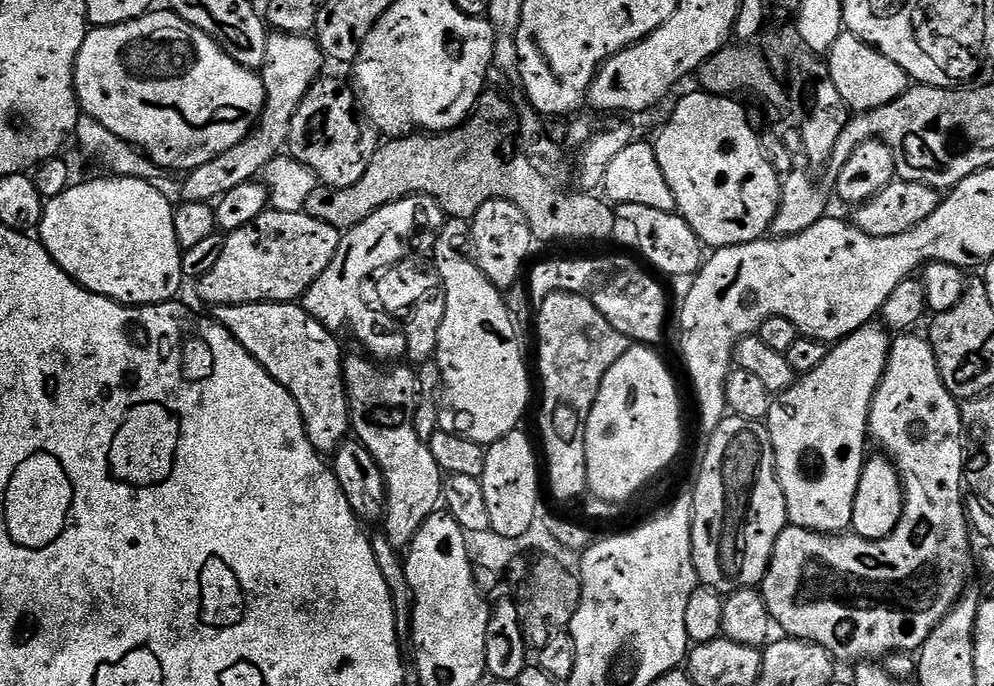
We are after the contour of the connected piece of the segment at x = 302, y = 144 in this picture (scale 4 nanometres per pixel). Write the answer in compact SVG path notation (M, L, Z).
M317 80L302 98L288 135L290 155L314 170L321 185L335 189L354 186L366 174L366 166L370 166L378 147L376 129L362 115L357 93L348 88L340 80Z

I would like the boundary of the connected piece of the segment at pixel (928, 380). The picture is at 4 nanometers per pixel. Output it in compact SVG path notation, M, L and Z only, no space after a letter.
M900 334L892 340L892 349L888 351L888 361L882 382L872 399L870 406L870 418L868 419L868 434L873 441L881 444L883 451L887 453L893 464L902 466L902 483L904 485L904 509L898 526L886 538L881 540L867 540L855 534L825 534L823 532L811 532L805 528L785 528L784 533L778 538L778 542L772 551L772 561L768 563L768 569L762 581L764 601L768 607L768 615L781 628L781 633L797 640L810 640L814 644L821 644L824 649L832 653L837 661L852 660L851 662L876 662L892 652L915 653L930 638L934 626L946 618L946 614L956 605L957 600L964 595L969 587L968 575L974 568L974 548L972 552L972 540L970 535L970 523L966 511L966 492L964 483L964 462L966 459L966 421L961 405L956 397L946 390L946 382L942 382L942 374L938 370L936 355L932 349L932 343L923 335L908 336L912 334Z

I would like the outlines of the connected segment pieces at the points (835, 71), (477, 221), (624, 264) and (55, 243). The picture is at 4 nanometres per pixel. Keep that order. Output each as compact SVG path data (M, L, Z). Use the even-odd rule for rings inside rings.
M847 30L841 32L834 46L828 49L826 71L834 86L838 86L838 94L842 94L842 102L846 102L848 109L856 114L886 106L897 100L910 87L910 78L906 70L898 66L898 62L890 62L886 54L862 42L853 32Z
M491 200L480 207L478 214L472 216L470 223L472 250L476 265L482 270L482 274L486 274L486 278L490 278L493 286L501 290L514 287L519 280L521 283L526 265L529 263L528 255L532 252L532 244L534 245L534 237L526 222L526 214L522 214L522 210L514 206L514 202Z
M600 256L597 260L548 260L545 264L534 264L526 276L533 301L545 300L551 292L573 292L594 302L602 310L602 318L618 334L626 334L628 341L640 346L660 346L663 342L664 327L668 324L668 296L655 280L657 277L651 271L643 272L630 257Z
M113 174L105 175L105 180L88 180L85 184L73 183L57 197L49 199L44 206L44 216L40 220L38 229L38 239L44 245L44 249L49 252L54 262L66 274L70 274L83 288L90 289L94 294L105 296L111 300L116 300L120 304L129 306L143 306L146 304L167 304L175 301L180 292L180 287L186 284L186 277L182 270L182 249L178 238L174 234L174 204L171 204L162 193L159 192L157 185L150 180L140 180L137 177L124 177Z

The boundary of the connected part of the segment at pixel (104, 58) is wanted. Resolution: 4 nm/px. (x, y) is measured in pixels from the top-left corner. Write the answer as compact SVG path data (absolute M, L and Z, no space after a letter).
M149 10L144 16L125 24L115 24L105 28L93 27L89 31L87 38L82 42L82 50L78 50L78 58L76 59L76 71L74 73L76 98L80 102L81 109L87 115L93 116L98 123L112 131L118 138L135 146L141 153L151 159L157 167L165 170L173 168L174 171L180 172L179 174L187 174L193 168L210 162L210 158L214 158L218 154L226 154L226 150L238 146L238 142L242 142L252 133L264 112L264 82L253 69L234 62L234 58L230 58L230 54L223 52L213 42L212 37L206 35L202 30L190 26L190 22L186 22L182 17L167 10L156 11Z

